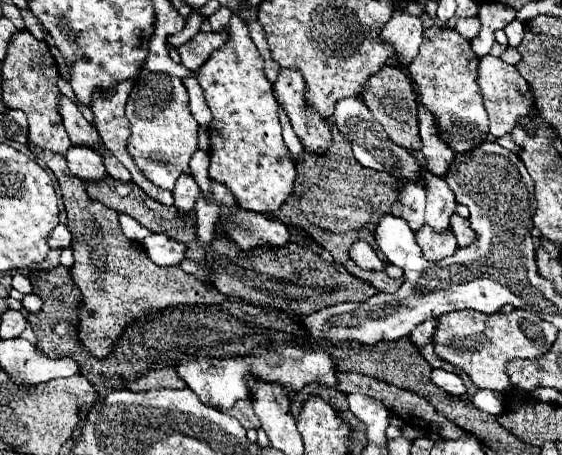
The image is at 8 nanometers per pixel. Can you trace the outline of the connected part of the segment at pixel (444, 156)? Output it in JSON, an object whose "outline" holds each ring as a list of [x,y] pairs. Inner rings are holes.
{"outline":[[[419,104],[419,134],[421,134],[421,142],[423,142],[421,156],[423,156],[423,160],[426,162],[426,170],[443,177],[447,174],[447,166],[451,166],[455,154],[453,154],[453,150],[437,136],[435,118],[433,118],[431,112],[427,112],[421,104]]]}

